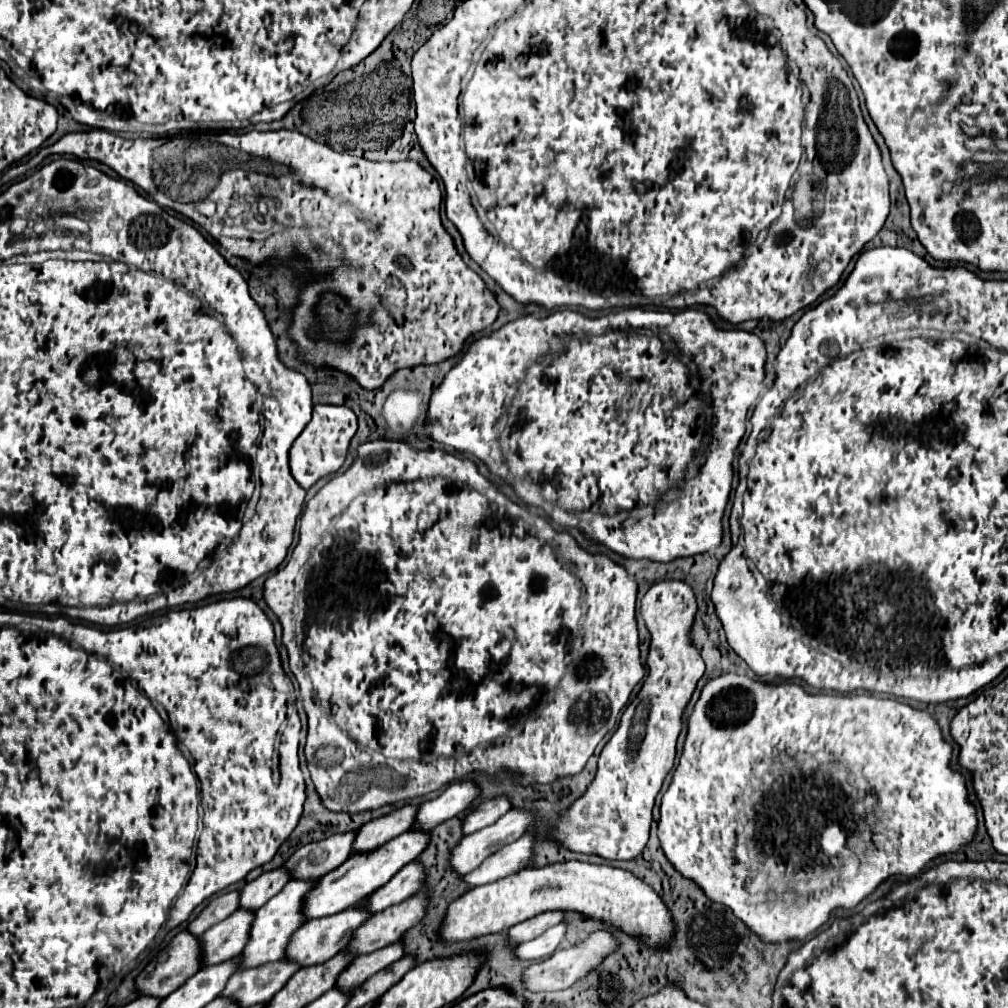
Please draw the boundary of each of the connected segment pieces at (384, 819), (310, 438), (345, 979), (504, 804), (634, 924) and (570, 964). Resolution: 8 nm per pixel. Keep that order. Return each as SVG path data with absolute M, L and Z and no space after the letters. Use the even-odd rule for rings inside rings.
M404 805L388 815L382 815L378 819L368 821L360 827L356 841L354 841L354 853L376 849L378 845L384 845L386 841L394 839L396 835L408 831L418 815L418 805Z
M314 405L314 413L306 429L300 433L289 451L289 466L292 477L304 487L310 489L318 479L338 471L344 463L348 445L358 429L358 419L352 409L346 405Z
M402 939L396 943L390 943L388 947L382 947L378 951L360 955L358 959L354 959L354 963L342 971L340 979L336 985L346 987L346 991L352 991L354 987L362 985L366 979L370 979L374 973L386 969L388 965L392 965L394 961L398 961L404 955L404 945Z
M498 795L494 799L488 799L484 803L480 803L464 821L464 835L470 835L486 825L492 825L498 817L502 817L508 809L512 807L510 797L506 795Z
M564 861L546 865L542 869L522 869L520 873L504 877L502 881L470 889L448 907L446 919L442 923L442 937L454 943L498 933L512 927L514 923L552 909L580 911L624 933L646 937L648 945L662 945L672 939L672 915L668 913L662 899L654 893L654 889L650 889L630 871L606 865L590 865L582 861Z
M600 929L600 931L594 931L590 933L584 941L568 947L568 949L560 949L556 951L552 957L548 957L546 961L542 963L536 963L532 965L526 973L524 973L524 979L526 979L526 985L530 991L556 991L556 989L568 989L570 985L574 985L576 981L588 977L592 971L596 971L602 961L606 957L610 957L612 953L616 953L620 949L620 941L618 937L608 931L608 929Z

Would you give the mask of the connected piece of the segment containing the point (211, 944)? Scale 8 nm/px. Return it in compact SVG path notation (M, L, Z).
M238 909L234 915L230 915L222 923L202 933L200 935L202 949L204 949L202 965L222 963L222 959L230 959L242 953L250 941L250 929L254 919L256 919L254 911Z

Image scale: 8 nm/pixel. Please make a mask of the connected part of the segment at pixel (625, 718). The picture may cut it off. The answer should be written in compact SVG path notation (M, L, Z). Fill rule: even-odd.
M660 581L660 583L652 585L648 589L648 593L642 597L642 617L644 617L646 627L652 635L652 645L650 645L650 653L648 653L648 661L646 661L648 675L642 683L638 697L626 706L627 709L624 710L620 718L616 733L604 745L598 759L595 778L592 785L588 787L586 795L576 799L574 805L568 811L564 811L564 815L558 823L558 841L564 847L568 847L570 851L588 853L588 855L594 853L594 855L600 855L604 859L622 859L622 861L634 859L636 855L642 853L642 849L648 841L648 833L650 833L654 799L662 787L664 777L674 767L676 741L678 741L678 735L680 735L682 725L684 725L684 711L692 699L692 693L696 689L698 679L704 673L704 661L688 637L688 631L694 623L694 613L696 613L696 597L694 597L694 591L690 589L690 585L686 585L684 581ZM640 705L648 707L648 715L644 719L646 735L638 743L638 749L632 755L630 733L632 733L636 709Z

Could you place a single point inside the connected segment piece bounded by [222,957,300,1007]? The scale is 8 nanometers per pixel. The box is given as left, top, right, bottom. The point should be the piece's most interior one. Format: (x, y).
(259, 984)

